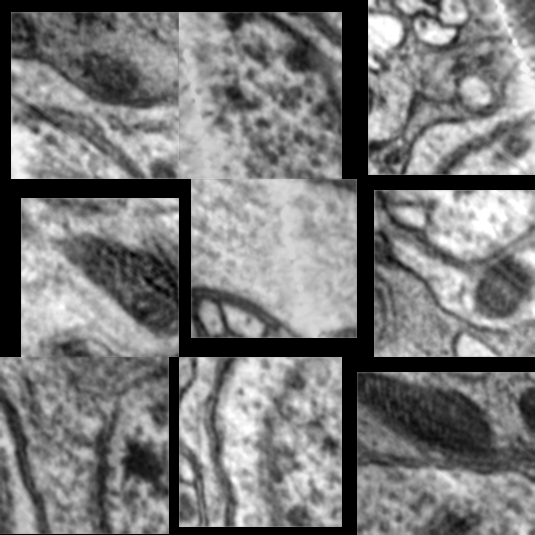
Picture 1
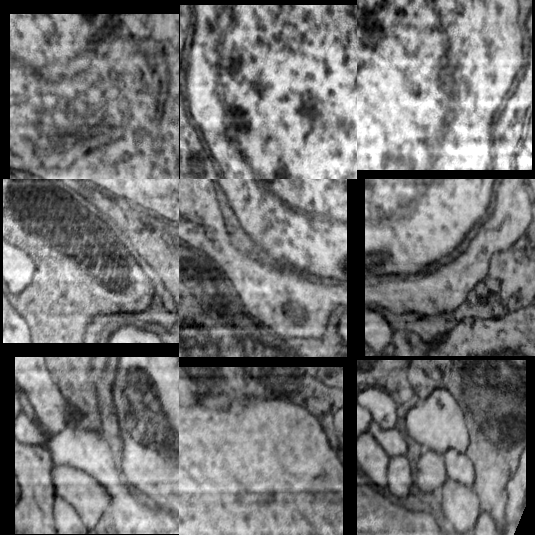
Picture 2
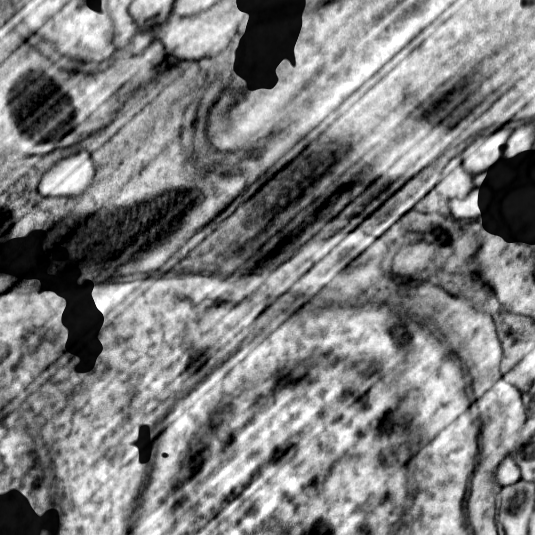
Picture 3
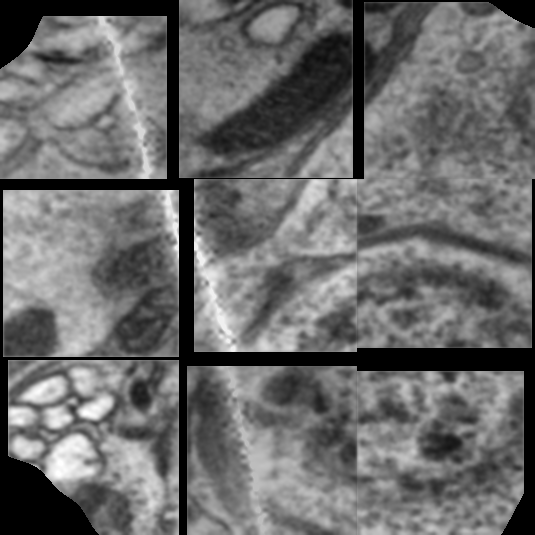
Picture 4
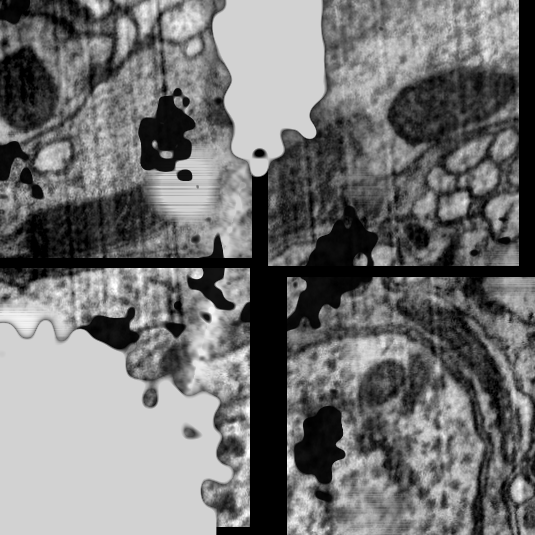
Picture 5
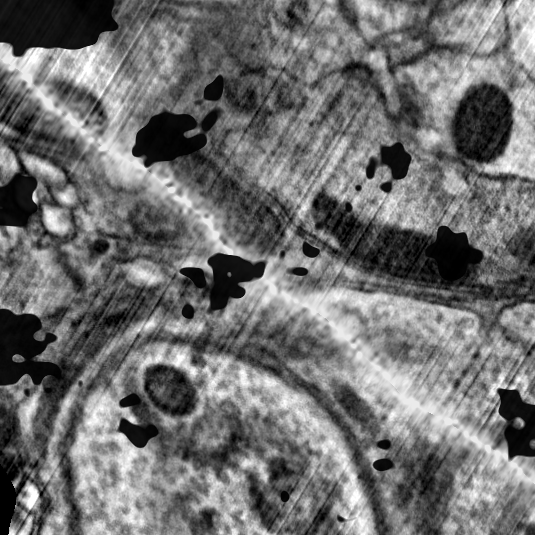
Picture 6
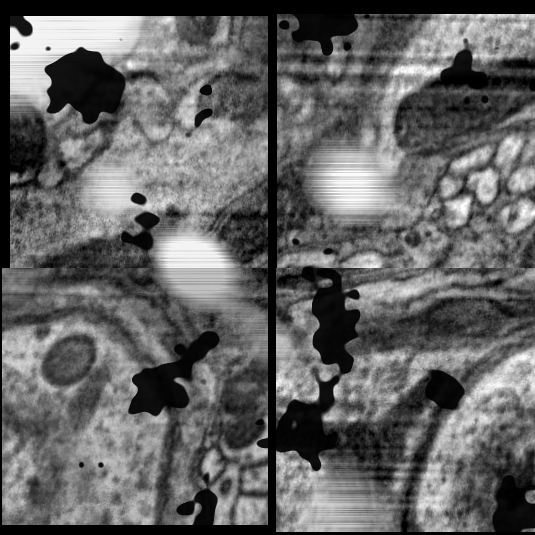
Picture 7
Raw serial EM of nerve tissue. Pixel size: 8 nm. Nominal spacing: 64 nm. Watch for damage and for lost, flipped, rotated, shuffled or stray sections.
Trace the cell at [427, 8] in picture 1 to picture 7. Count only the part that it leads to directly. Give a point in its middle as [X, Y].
[483, 183]

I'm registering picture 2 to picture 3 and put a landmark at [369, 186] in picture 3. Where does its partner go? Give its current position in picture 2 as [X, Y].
[274, 391]

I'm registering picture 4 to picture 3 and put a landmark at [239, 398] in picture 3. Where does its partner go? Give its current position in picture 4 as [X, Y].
[369, 280]

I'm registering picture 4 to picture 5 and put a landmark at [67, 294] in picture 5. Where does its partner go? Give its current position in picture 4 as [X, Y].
[389, 111]

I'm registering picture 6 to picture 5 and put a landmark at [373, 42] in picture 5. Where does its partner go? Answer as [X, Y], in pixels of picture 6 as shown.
[126, 50]

